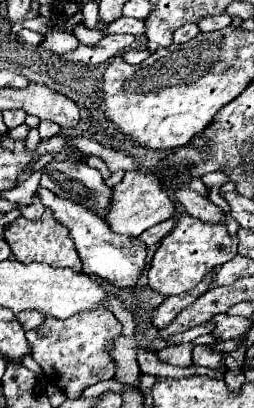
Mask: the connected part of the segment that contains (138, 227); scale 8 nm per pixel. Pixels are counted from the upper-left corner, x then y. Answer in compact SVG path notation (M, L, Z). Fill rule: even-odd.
M127 172L119 184L113 186L113 198L109 202L105 224L117 234L127 234L137 238L147 228L169 220L173 216L173 202L169 200L169 190L161 188L165 182L153 174L143 172Z

